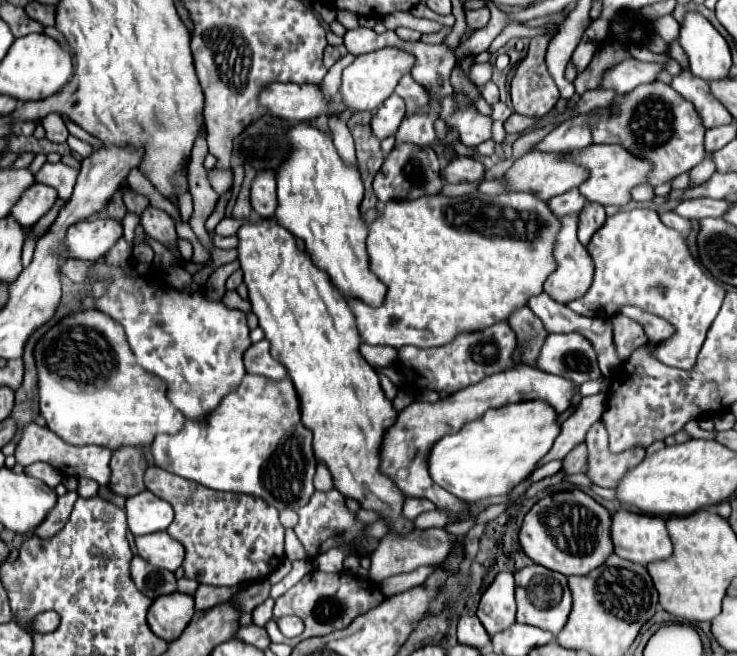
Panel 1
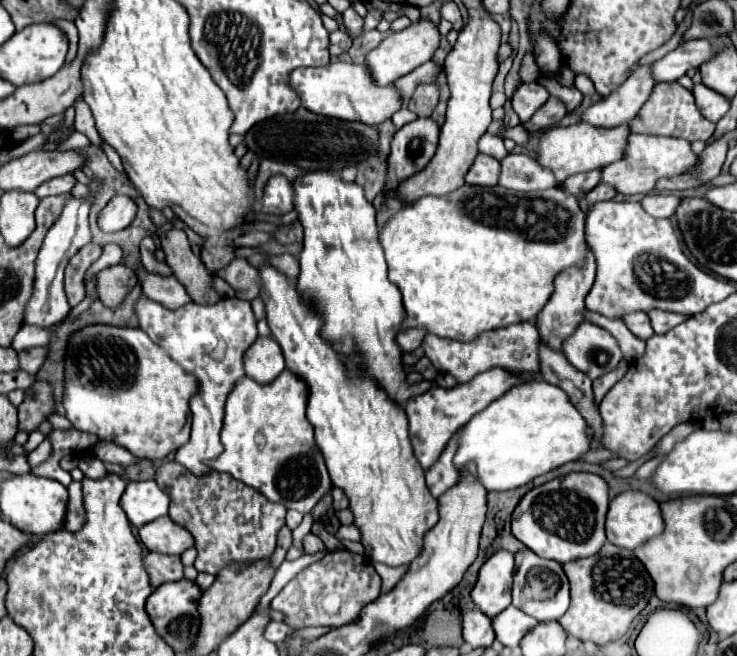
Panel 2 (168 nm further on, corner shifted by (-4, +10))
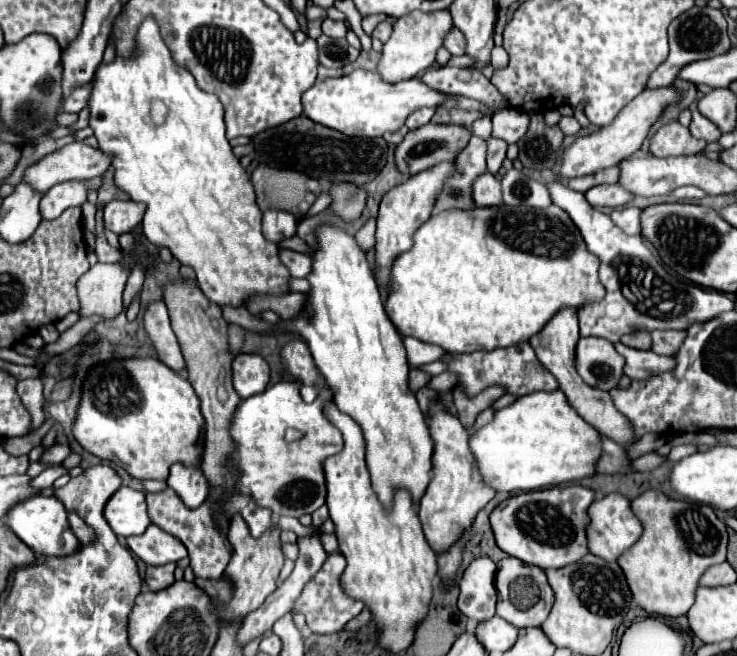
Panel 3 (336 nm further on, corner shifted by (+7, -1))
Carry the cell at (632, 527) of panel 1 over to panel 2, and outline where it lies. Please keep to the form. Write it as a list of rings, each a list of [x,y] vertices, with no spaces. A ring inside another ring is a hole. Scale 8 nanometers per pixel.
[[[627,490],[627,492],[621,492],[619,496],[615,496],[609,502],[605,530],[607,530],[607,540],[611,544],[615,544],[619,548],[635,550],[637,546],[645,544],[647,540],[659,536],[665,530],[665,522],[663,522],[659,504],[651,496],[647,496],[643,492],[637,492],[637,490]]]

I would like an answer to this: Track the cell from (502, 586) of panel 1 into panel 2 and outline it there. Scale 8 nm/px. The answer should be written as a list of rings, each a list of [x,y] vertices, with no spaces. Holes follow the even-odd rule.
[[[507,550],[495,552],[479,570],[479,580],[471,592],[471,598],[479,610],[489,618],[495,618],[511,604],[513,584],[513,554]]]

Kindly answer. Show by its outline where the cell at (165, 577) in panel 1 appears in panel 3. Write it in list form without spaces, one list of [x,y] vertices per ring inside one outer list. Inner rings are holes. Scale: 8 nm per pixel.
[[[166,563],[166,565],[160,565],[160,567],[148,567],[146,579],[144,579],[148,589],[160,591],[160,589],[166,589],[168,585],[172,585],[174,569],[176,569],[176,563]]]

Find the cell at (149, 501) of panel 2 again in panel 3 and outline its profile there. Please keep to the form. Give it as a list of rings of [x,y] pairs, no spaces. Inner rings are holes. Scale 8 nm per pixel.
[[[120,487],[116,495],[108,499],[108,503],[104,505],[104,517],[112,531],[122,539],[140,535],[150,525],[144,493],[130,487]]]

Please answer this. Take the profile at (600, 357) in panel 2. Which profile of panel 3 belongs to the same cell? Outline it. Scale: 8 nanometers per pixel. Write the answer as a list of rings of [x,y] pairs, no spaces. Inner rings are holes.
[[[584,337],[576,347],[576,369],[584,383],[588,383],[590,387],[610,391],[618,385],[624,373],[624,357],[608,339]]]

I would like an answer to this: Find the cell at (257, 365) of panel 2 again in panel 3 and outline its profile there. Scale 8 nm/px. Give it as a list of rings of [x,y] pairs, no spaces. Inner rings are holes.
[[[236,355],[232,361],[232,377],[240,399],[248,399],[248,395],[256,395],[266,389],[270,369],[260,355]]]

